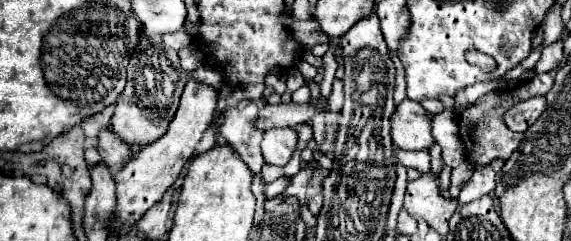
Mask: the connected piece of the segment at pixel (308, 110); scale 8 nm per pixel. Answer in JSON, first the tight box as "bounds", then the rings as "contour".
{"bounds":[254,103,326,131],"contour":[[[278,103],[278,105],[264,105],[258,111],[254,127],[260,131],[268,131],[274,127],[292,127],[296,129],[304,121],[312,119],[318,111],[326,111],[320,105],[298,105],[298,103]]]}

